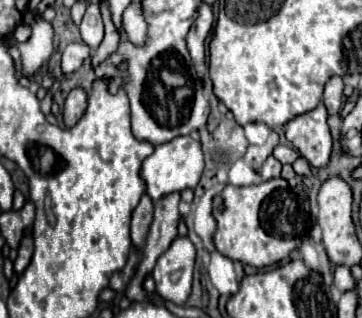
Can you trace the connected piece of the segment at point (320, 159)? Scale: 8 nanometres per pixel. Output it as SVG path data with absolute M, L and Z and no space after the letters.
M320 103L314 111L298 115L286 123L286 139L314 167L328 167L332 155L332 133L326 123L328 111Z

